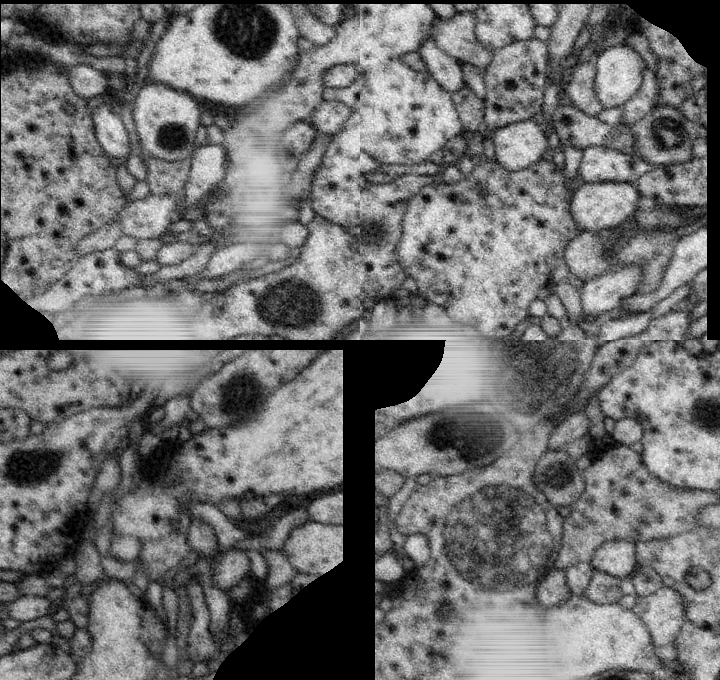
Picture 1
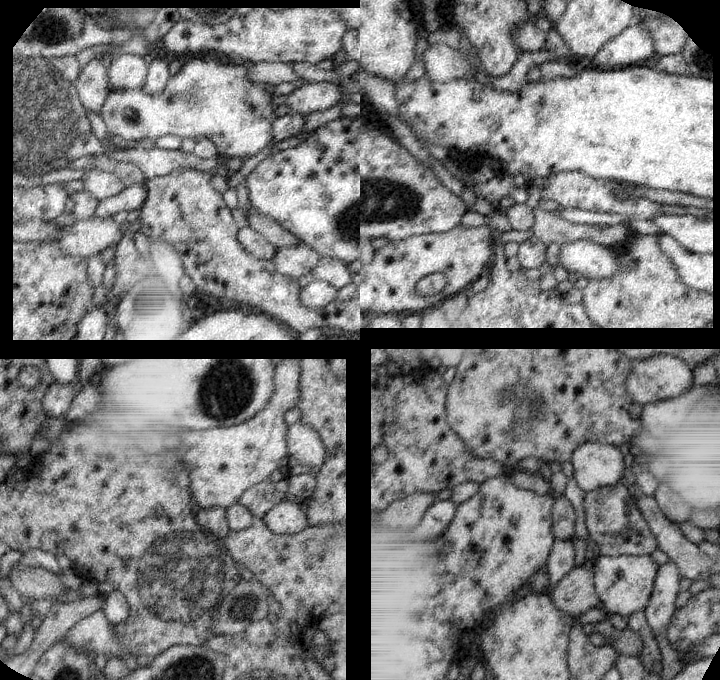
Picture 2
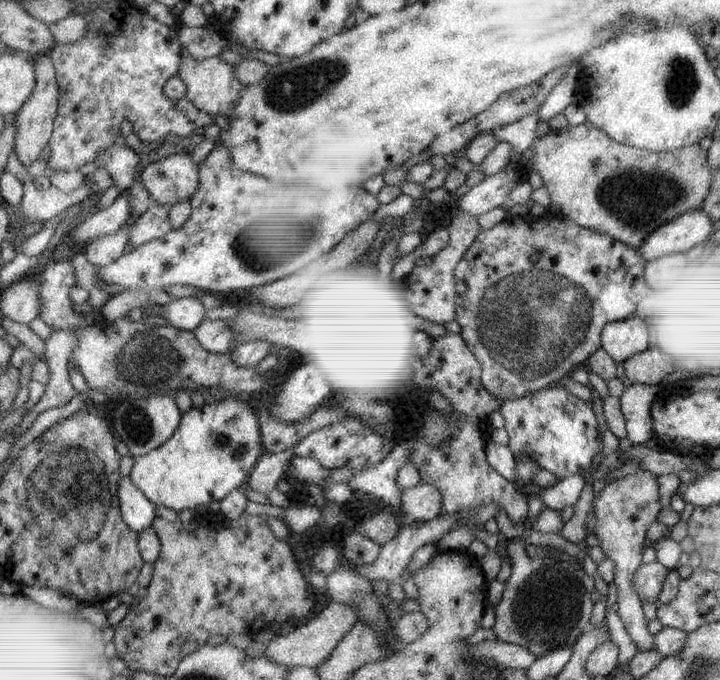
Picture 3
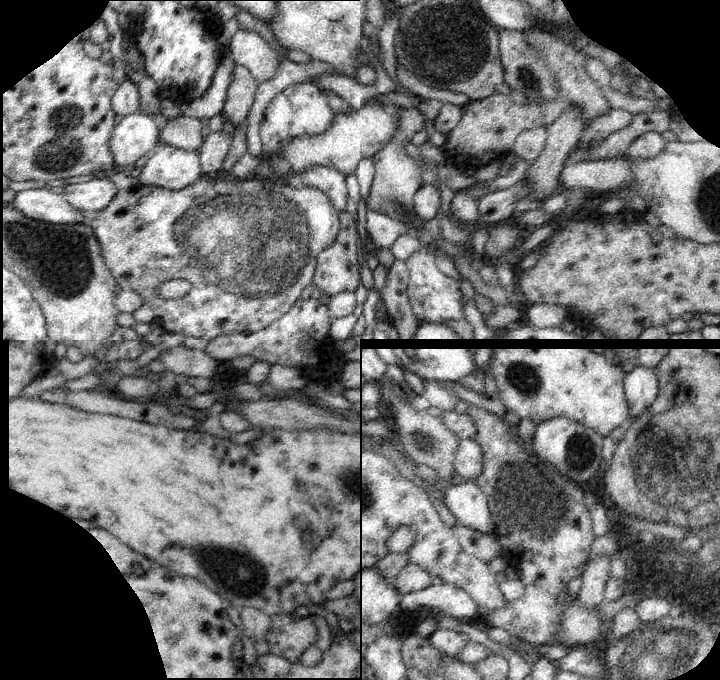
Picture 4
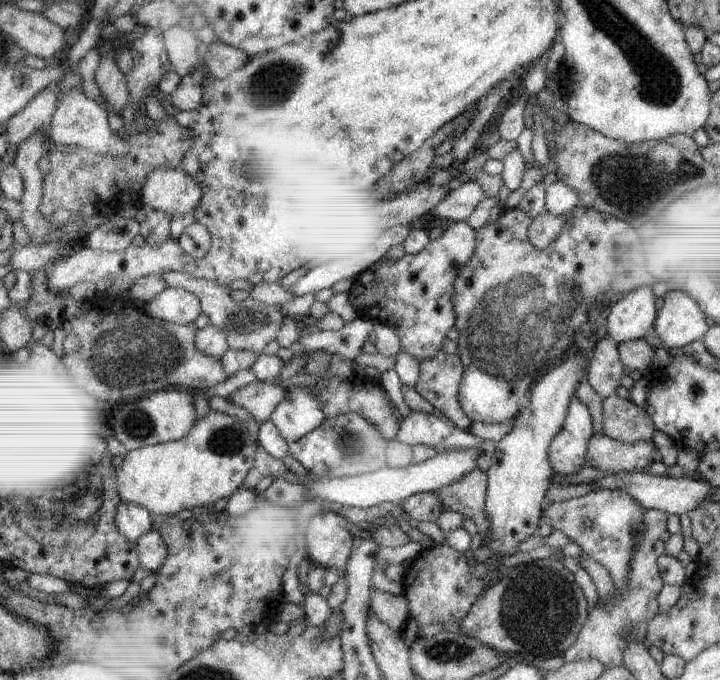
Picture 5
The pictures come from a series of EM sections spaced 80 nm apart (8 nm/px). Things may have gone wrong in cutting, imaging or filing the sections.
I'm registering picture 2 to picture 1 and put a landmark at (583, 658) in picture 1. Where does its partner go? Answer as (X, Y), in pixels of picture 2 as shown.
(214, 444)

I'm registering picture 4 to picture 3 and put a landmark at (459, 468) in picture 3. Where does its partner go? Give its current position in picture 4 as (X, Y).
(392, 196)

